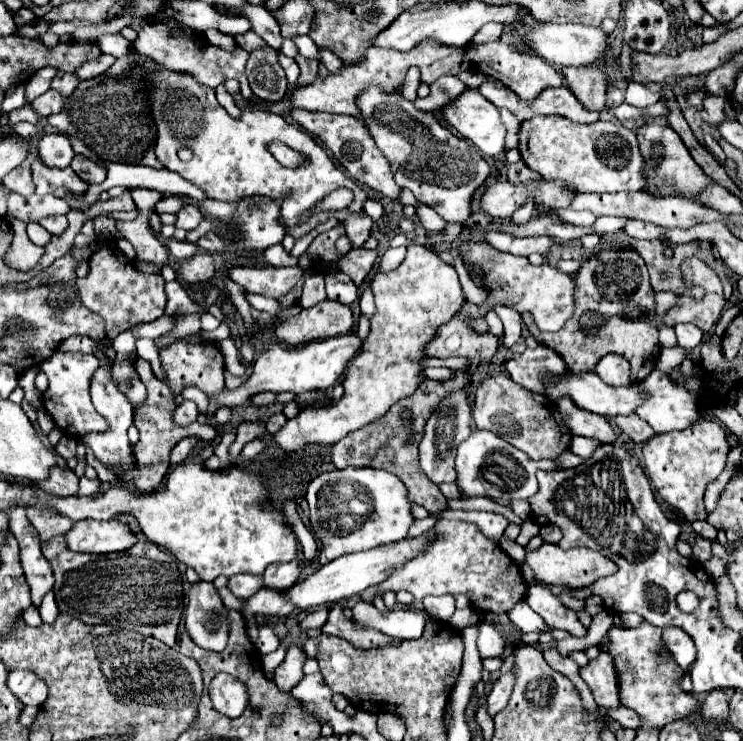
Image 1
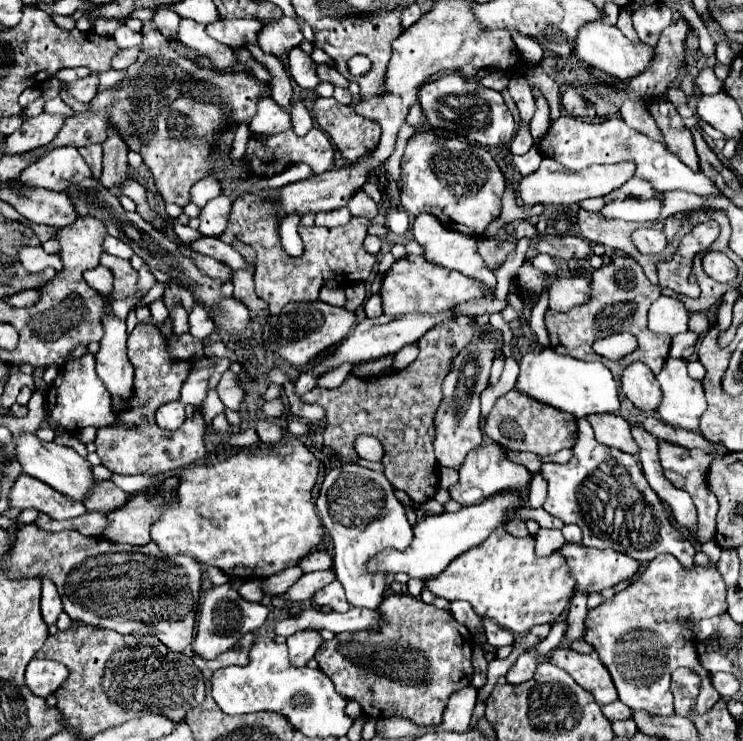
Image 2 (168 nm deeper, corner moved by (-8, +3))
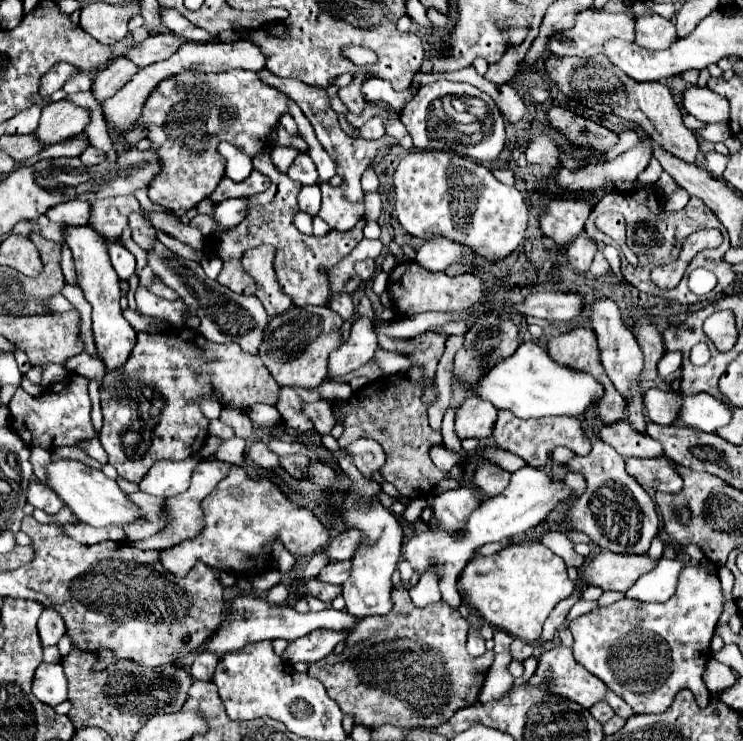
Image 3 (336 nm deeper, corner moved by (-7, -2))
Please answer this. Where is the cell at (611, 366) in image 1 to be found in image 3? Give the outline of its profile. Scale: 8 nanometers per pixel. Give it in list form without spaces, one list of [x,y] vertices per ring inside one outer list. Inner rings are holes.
[[[648,388],[642,394],[644,410],[648,418],[656,424],[672,424],[678,416],[678,408],[682,404],[682,396],[678,392],[666,392],[660,388]]]

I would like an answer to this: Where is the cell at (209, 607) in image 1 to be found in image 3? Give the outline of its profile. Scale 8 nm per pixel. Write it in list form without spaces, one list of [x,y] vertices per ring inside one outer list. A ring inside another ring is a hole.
[[[214,652],[196,654],[190,666],[190,674],[194,676],[194,680],[212,680],[216,662],[218,662],[218,656],[214,656]]]

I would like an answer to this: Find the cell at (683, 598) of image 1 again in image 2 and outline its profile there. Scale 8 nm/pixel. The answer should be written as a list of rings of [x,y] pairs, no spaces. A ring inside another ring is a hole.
[[[715,541],[701,545],[701,551],[709,557],[709,565],[695,565],[691,569],[683,567],[673,555],[659,555],[655,557],[647,571],[641,575],[639,581],[635,581],[631,587],[627,587],[621,593],[615,593],[613,597],[605,599],[599,607],[589,609],[587,619],[585,619],[585,635],[583,639],[593,645],[595,653],[599,655],[601,663],[607,667],[611,673],[611,679],[615,683],[615,689],[619,693],[619,701],[623,701],[631,709],[645,709],[651,715],[675,715],[673,711],[673,693],[669,689],[671,673],[677,667],[689,667],[701,677],[699,695],[693,711],[703,714],[713,707],[715,701],[719,701],[719,693],[711,685],[711,675],[701,667],[699,655],[697,655],[697,637],[693,629],[689,627],[691,623],[705,619],[705,617],[715,617],[727,611],[727,589],[723,583],[723,577],[717,569],[717,561],[721,555],[721,549]]]

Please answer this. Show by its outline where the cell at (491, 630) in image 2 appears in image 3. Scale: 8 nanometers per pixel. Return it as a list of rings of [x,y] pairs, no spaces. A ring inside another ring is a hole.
[[[496,630],[494,644],[496,644],[493,648],[496,656],[494,656],[494,662],[486,675],[484,688],[480,694],[480,702],[490,702],[490,700],[504,696],[514,685],[514,678],[508,672],[508,664],[512,660],[508,648],[512,644],[512,638],[506,636],[506,632]]]

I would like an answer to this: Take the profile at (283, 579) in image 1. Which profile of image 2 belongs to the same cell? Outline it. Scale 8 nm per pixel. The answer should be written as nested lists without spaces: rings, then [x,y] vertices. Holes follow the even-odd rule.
[[[315,551],[307,557],[303,557],[299,561],[299,567],[305,571],[305,573],[311,573],[311,571],[321,571],[321,569],[331,569],[333,567],[333,557],[331,553],[327,551]]]

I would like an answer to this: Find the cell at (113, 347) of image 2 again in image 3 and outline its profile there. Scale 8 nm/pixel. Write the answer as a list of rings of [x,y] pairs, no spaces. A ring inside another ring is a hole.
[[[64,226],[66,228],[66,244],[72,248],[78,286],[84,292],[84,298],[92,304],[92,330],[96,340],[98,356],[102,358],[106,370],[116,370],[126,364],[134,344],[136,344],[136,330],[126,322],[120,308],[120,286],[118,274],[110,264],[108,246],[100,234],[96,234],[88,226]]]

